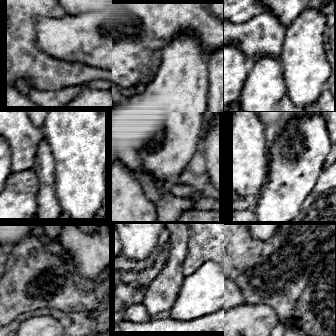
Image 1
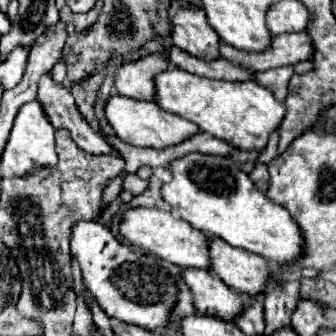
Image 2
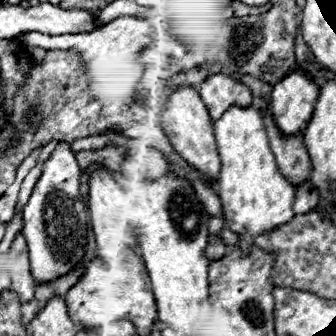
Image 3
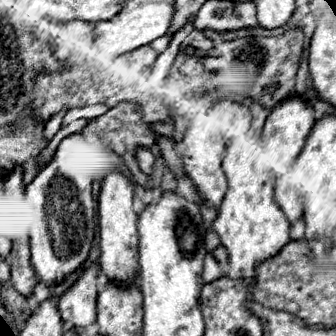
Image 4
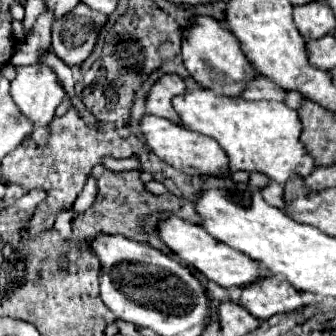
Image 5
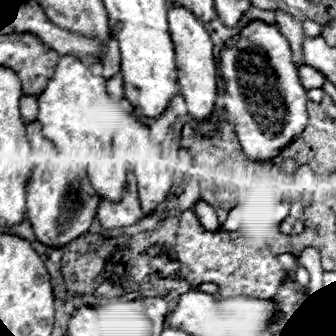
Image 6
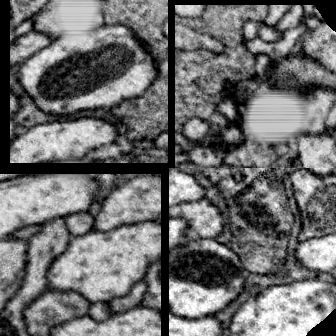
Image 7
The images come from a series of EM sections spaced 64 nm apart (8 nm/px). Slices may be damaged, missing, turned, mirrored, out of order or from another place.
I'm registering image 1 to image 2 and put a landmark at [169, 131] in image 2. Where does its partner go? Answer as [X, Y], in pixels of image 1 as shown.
[127, 177]

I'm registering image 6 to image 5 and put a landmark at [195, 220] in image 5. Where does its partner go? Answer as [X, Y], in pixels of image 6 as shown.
[184, 112]

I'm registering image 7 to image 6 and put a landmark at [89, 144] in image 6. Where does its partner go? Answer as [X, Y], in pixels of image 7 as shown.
[139, 249]

